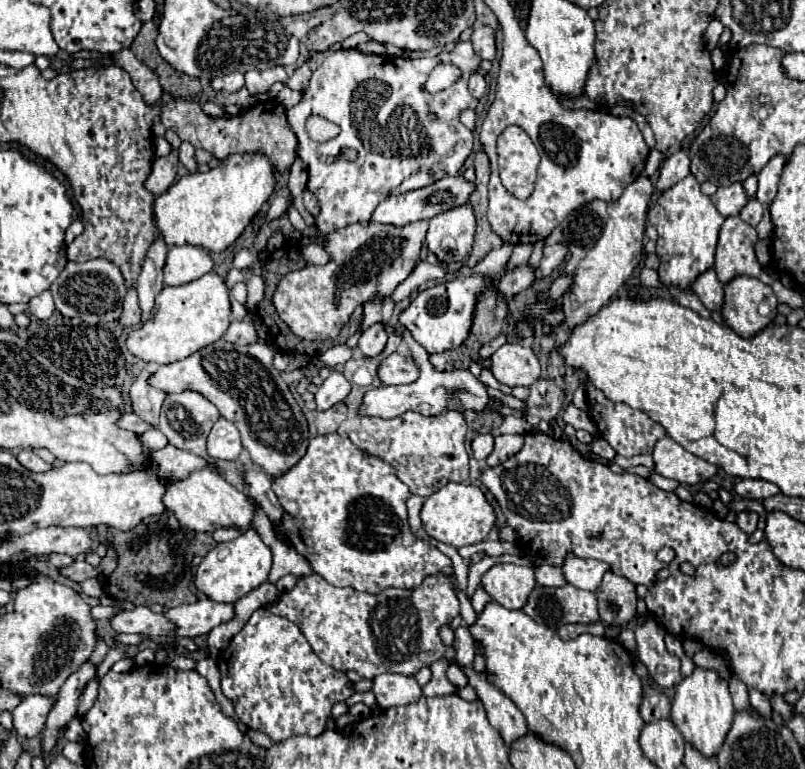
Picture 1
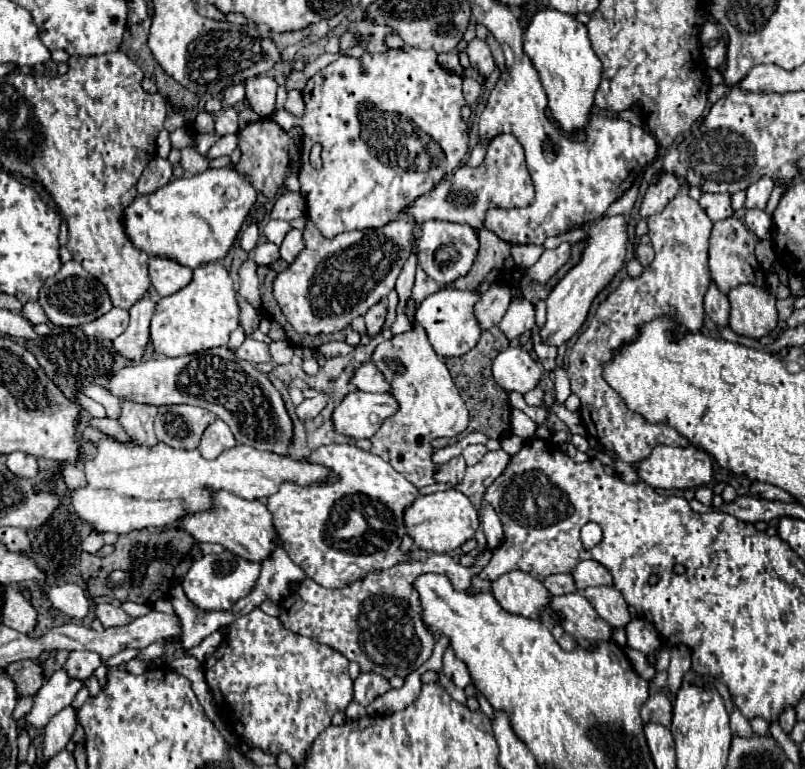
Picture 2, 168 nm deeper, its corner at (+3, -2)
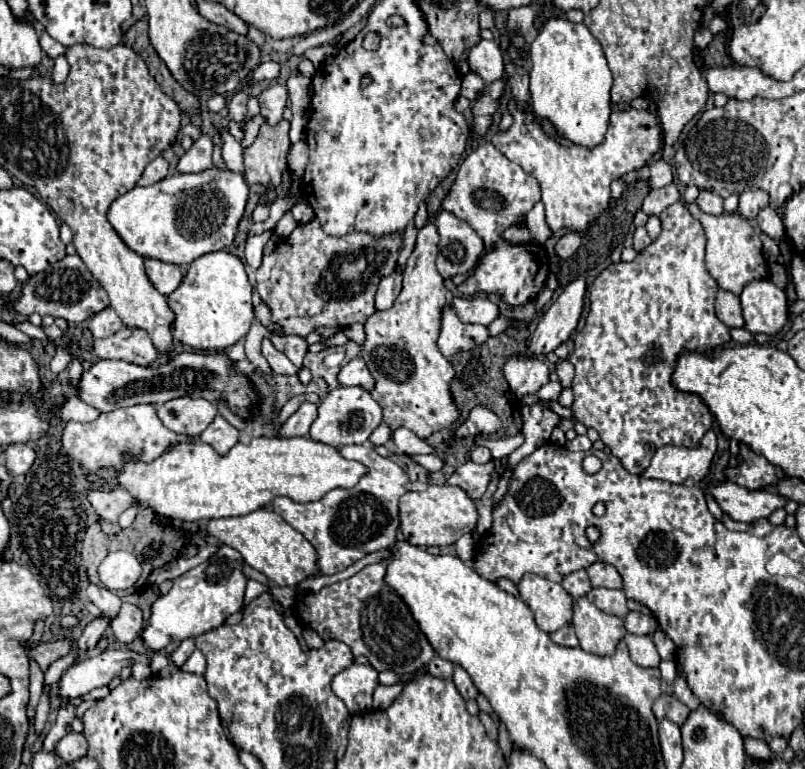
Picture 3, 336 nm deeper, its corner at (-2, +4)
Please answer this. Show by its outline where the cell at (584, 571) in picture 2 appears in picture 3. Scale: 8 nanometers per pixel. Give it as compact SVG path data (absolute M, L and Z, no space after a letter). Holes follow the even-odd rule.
M595 562L595 564L591 564L591 568L587 568L587 574L589 574L589 578L591 578L591 584L593 584L593 586L617 588L617 590L621 590L621 586L623 586L619 572L617 572L611 564Z

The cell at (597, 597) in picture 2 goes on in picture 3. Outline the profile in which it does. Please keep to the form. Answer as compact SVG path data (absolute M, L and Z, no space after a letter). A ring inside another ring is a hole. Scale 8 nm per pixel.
M593 588L587 598L605 614L615 614L623 618L629 608L627 608L627 598L623 590L611 590L611 588Z

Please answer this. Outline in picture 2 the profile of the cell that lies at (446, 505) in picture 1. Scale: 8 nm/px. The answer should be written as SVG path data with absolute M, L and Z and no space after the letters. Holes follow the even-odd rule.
M444 490L416 498L414 504L406 510L404 522L414 544L428 552L452 552L454 548L460 548L464 542L474 538L474 532L480 526L478 510L460 490Z

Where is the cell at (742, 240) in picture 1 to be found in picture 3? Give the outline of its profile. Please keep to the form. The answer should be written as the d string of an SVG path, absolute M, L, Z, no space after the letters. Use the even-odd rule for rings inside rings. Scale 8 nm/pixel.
M701 210L693 212L693 216L705 228L705 234L707 234L705 264L707 264L709 274L717 280L719 288L739 296L749 282L763 280L763 278L769 276L767 262L765 262L763 248L761 248L761 240L755 234L755 228L751 226L749 220L745 220L741 214L723 212L721 216L709 216L709 214L701 212Z

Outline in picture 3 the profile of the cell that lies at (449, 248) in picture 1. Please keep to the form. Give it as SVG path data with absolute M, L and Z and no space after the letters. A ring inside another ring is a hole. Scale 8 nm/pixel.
M447 210L439 212L435 224L441 236L437 256L439 274L443 278L467 274L475 266L479 254L483 252L483 240L467 222L459 220Z

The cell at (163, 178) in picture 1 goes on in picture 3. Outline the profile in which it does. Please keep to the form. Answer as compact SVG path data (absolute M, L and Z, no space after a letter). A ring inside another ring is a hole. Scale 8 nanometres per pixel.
M157 156L157 158L145 168L145 172L143 172L143 176L137 180L137 184L139 184L139 186L151 186L151 184L163 180L167 174L169 174L169 164L167 164L167 160L165 160L163 156Z

